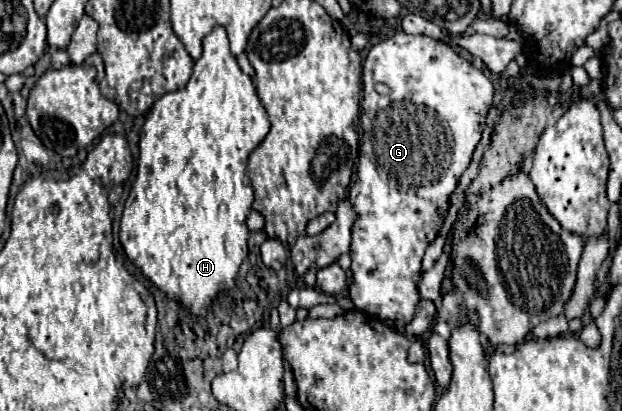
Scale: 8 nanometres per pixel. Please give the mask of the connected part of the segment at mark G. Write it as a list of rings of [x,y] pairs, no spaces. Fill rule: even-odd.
[[[404,31],[376,43],[368,51],[364,65],[364,103],[360,117],[364,129],[360,151],[364,157],[358,163],[358,179],[348,191],[358,213],[352,229],[352,283],[348,295],[356,309],[380,319],[390,319],[396,325],[406,325],[416,317],[420,301],[418,281],[422,275],[422,255],[438,237],[448,211],[448,197],[456,189],[460,175],[472,159],[474,147],[480,141],[482,123],[492,105],[494,85],[484,71],[474,69],[466,59],[454,53],[448,43],[426,35],[408,35]],[[376,83],[388,85],[390,93],[380,95]]]

